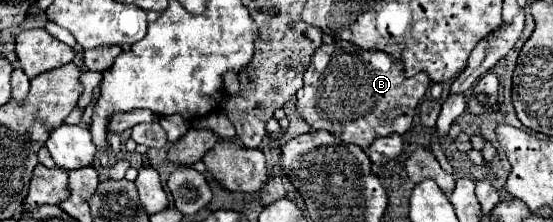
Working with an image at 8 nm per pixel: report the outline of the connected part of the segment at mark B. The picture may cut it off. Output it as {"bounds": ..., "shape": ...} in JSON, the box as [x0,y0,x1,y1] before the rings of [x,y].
{"bounds":[297,41,431,149],"shape":[[[333,41],[329,45],[321,45],[313,59],[309,69],[305,71],[305,85],[297,91],[297,113],[303,117],[313,129],[323,129],[345,143],[355,143],[363,149],[367,149],[377,137],[387,137],[391,133],[403,135],[413,121],[415,107],[423,99],[431,85],[431,79],[427,73],[417,73],[415,77],[405,77],[403,63],[399,59],[383,53],[383,51],[363,51],[361,47],[355,47],[353,43]]]}

